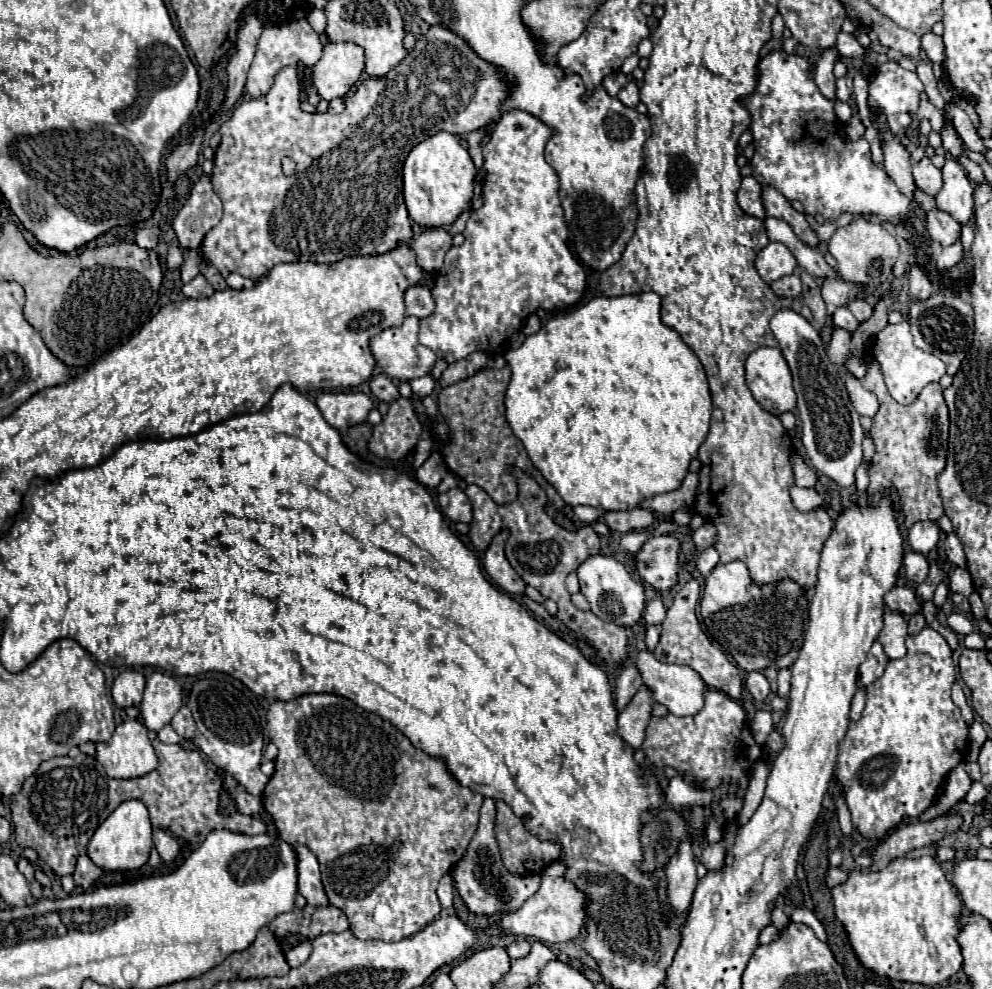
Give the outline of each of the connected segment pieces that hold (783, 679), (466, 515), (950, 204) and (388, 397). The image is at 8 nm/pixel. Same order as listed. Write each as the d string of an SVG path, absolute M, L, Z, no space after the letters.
M780 670L778 672L778 696L788 702L788 692L790 692L790 672Z
M456 488L456 490L450 490L448 494L442 494L438 498L438 504L440 504L440 510L442 514L452 520L452 522L472 522L472 506L466 498L466 494Z
M952 156L946 158L942 174L944 174L944 186L934 198L936 206L954 216L960 224L966 224L974 210L974 184L970 182L960 162Z
M378 374L370 380L370 392L374 398L378 398L384 404L390 404L392 400L396 400L400 396L396 382L392 382L386 374Z

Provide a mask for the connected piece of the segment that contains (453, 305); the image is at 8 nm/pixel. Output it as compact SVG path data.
M508 110L494 126L488 144L482 146L486 170L482 188L484 204L470 214L464 230L464 244L448 250L436 286L432 288L436 310L420 320L420 344L434 350L436 356L446 362L466 358L476 350L502 354L504 342L522 328L528 314L538 308L548 312L564 310L576 306L582 299L586 274L568 248L568 228L558 196L558 174L544 160L544 146L550 136L554 136L554 130L544 122L538 122L532 114L526 114L524 110Z

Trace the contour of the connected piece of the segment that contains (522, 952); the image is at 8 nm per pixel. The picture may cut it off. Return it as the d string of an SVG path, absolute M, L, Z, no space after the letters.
M514 942L514 944L506 946L506 952L510 958L522 958L528 954L528 950L530 950L528 942Z

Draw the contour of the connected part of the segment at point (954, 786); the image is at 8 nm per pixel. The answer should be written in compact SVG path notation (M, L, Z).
M962 762L962 764L958 764L958 766L950 772L948 782L946 782L946 788L944 788L944 794L942 794L926 812L922 812L922 814L918 816L918 820L924 822L924 820L934 820L934 818L938 818L938 816L944 816L944 814L950 812L958 802L962 802L962 800L966 798L970 786L972 786L972 780L968 778L968 774L966 774L966 770L964 770L964 762Z

